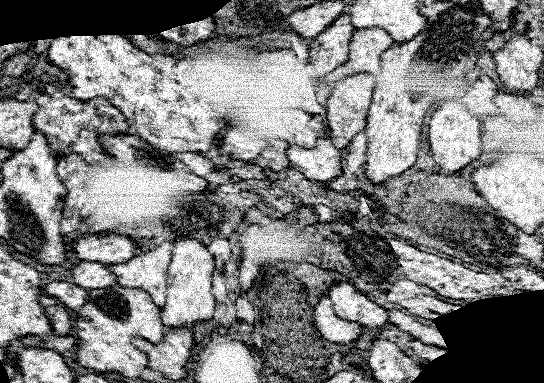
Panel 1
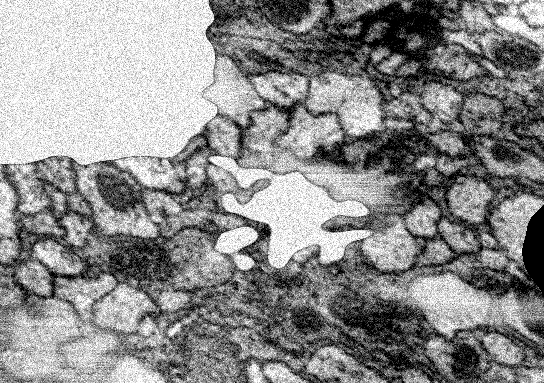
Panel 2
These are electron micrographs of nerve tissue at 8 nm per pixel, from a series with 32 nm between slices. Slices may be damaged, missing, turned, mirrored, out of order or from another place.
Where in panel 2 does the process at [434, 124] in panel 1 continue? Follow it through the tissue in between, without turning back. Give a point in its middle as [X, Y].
[387, 244]

